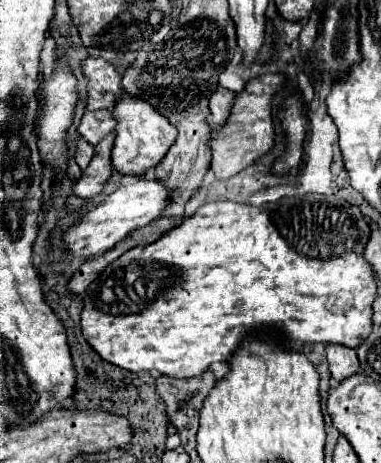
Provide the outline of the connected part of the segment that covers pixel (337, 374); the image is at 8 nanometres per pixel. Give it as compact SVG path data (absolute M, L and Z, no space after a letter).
M327 345L327 361L331 379L335 383L341 383L343 379L359 373L359 361L355 349L349 349L345 345Z

